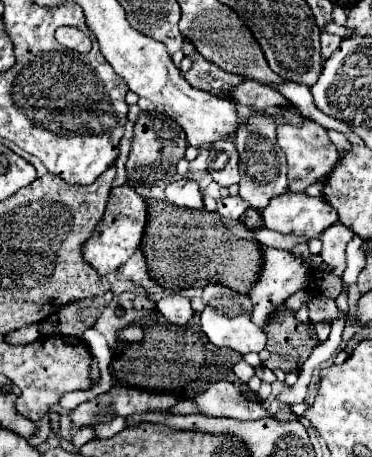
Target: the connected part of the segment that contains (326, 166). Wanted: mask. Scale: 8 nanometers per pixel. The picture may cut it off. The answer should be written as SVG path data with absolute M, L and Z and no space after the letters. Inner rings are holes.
M304 120L300 126L280 124L276 128L276 134L278 134L278 144L280 144L282 152L286 154L286 162L288 162L288 188L292 192L304 192L306 186L310 186L314 182L322 182L332 172L334 164L340 158L340 152L330 142L330 138L326 134L326 128L322 128L320 124L316 124L312 120Z

